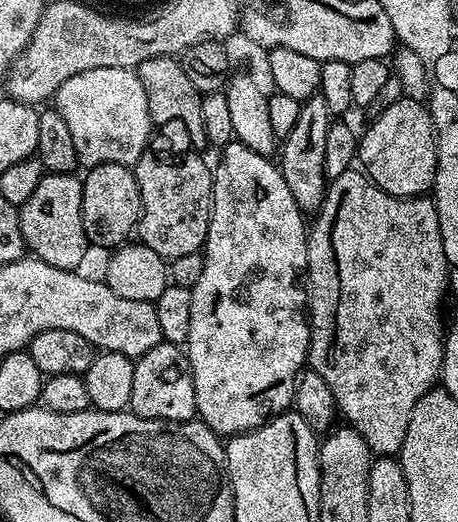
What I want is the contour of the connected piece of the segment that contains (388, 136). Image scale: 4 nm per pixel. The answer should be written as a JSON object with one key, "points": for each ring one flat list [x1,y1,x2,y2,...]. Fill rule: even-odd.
{"points":[[403,98,392,102,392,106,377,113,373,119,367,126,366,133,361,133,358,142,358,160,366,175,376,187,393,196,420,196,429,193,434,187,438,165,438,136,434,132,434,119,430,116,429,107,423,102]]}

